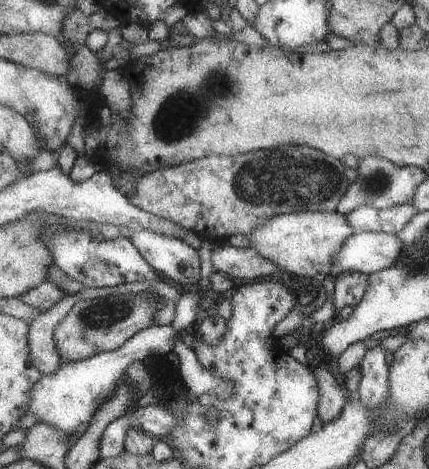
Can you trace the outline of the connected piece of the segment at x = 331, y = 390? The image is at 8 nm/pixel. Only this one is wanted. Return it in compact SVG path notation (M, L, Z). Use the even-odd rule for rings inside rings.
M319 367L313 368L312 372L316 374L319 388L317 418L322 425L325 425L339 416L346 403L346 396L344 396L344 390L338 386L338 380L334 380L332 373Z

